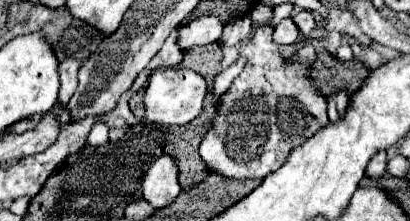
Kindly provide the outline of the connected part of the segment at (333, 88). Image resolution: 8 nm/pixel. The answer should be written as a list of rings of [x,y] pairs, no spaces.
[[[313,40],[311,44],[317,48],[317,60],[315,68],[311,70],[311,76],[317,86],[325,86],[325,96],[337,92],[343,86],[347,86],[349,94],[353,94],[367,76],[367,68],[357,58],[353,58],[351,62],[339,62],[317,40]]]

